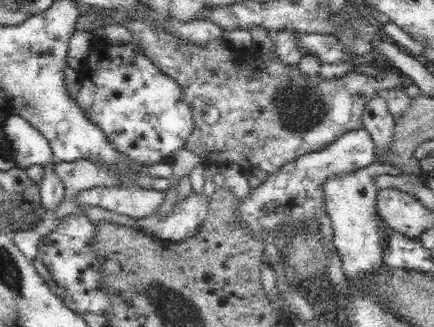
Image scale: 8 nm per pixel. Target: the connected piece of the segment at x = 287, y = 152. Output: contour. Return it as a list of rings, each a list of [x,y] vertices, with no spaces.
[[[154,19],[136,20],[132,24],[126,24],[126,27],[132,31],[133,40],[146,51],[154,64],[178,85],[180,101],[190,106],[194,128],[182,147],[197,154],[204,166],[236,164],[244,172],[252,166],[258,166],[267,173],[276,172],[282,164],[294,160],[296,156],[319,151],[350,132],[362,131],[362,112],[366,100],[378,92],[403,88],[408,79],[397,69],[381,70],[378,74],[366,74],[355,69],[330,78],[322,76],[320,71],[306,73],[300,67],[300,62],[286,63],[275,49],[263,54],[260,44],[240,50],[234,48],[222,35],[200,41],[172,31],[170,27]]]

